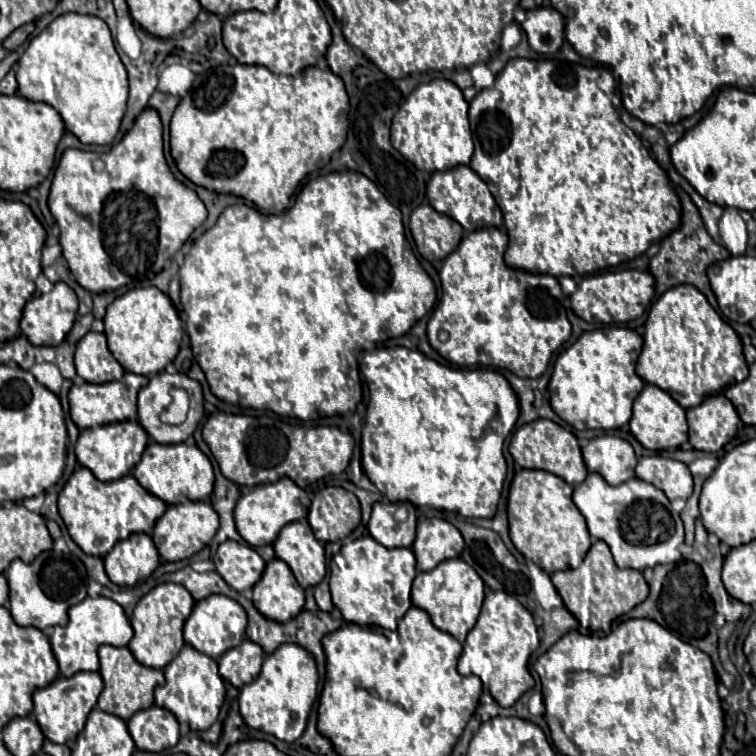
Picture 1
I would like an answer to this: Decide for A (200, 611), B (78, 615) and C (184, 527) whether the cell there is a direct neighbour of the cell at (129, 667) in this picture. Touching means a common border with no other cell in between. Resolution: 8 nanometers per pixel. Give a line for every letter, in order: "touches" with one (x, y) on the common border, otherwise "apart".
A: apart
B: touches (106, 644)
C: apart

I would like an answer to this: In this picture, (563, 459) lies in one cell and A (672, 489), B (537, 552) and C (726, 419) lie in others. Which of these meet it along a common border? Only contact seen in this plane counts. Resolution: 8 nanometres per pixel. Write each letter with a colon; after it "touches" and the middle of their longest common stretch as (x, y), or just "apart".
A: apart
B: touches (550, 473)
C: apart

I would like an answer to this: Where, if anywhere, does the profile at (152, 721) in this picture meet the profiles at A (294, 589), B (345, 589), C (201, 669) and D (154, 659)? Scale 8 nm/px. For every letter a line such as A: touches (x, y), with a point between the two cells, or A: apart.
A: apart
B: apart
C: touches (170, 713)
D: apart

